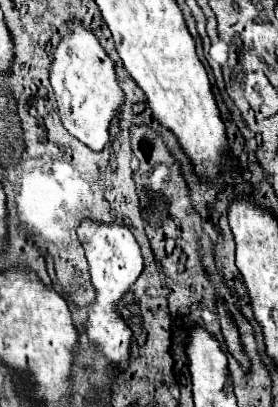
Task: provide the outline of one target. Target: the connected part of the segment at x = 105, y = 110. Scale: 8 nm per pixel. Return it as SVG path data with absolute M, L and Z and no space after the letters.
M74 26L74 30L64 40L60 40L50 64L50 84L56 94L58 114L64 128L88 148L96 152L102 150L110 142L110 126L120 114L124 92L116 78L114 60L104 52L92 32Z

